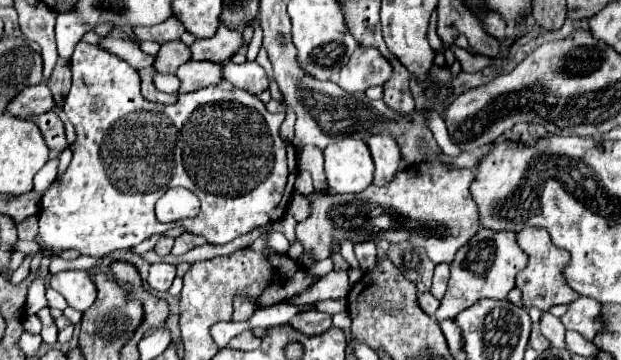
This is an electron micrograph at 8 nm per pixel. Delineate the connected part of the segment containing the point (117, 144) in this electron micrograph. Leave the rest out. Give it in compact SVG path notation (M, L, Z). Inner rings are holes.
M82 41L74 49L70 67L72 87L62 109L76 129L76 141L70 147L74 155L68 169L42 193L40 235L46 243L46 255L40 265L42 275L30 285L26 313L38 313L46 307L44 279L48 277L48 255L58 255L64 249L78 249L82 255L104 257L170 229L170 225L160 223L154 213L156 201L170 187L186 187L200 199L200 213L194 219L180 219L176 225L184 225L196 235L206 237L208 243L224 245L256 227L284 217L298 173L296 149L278 135L284 113L268 113L256 95L236 89L228 81L184 93L174 105L150 103L140 95L140 77L134 67L102 51L98 45Z

